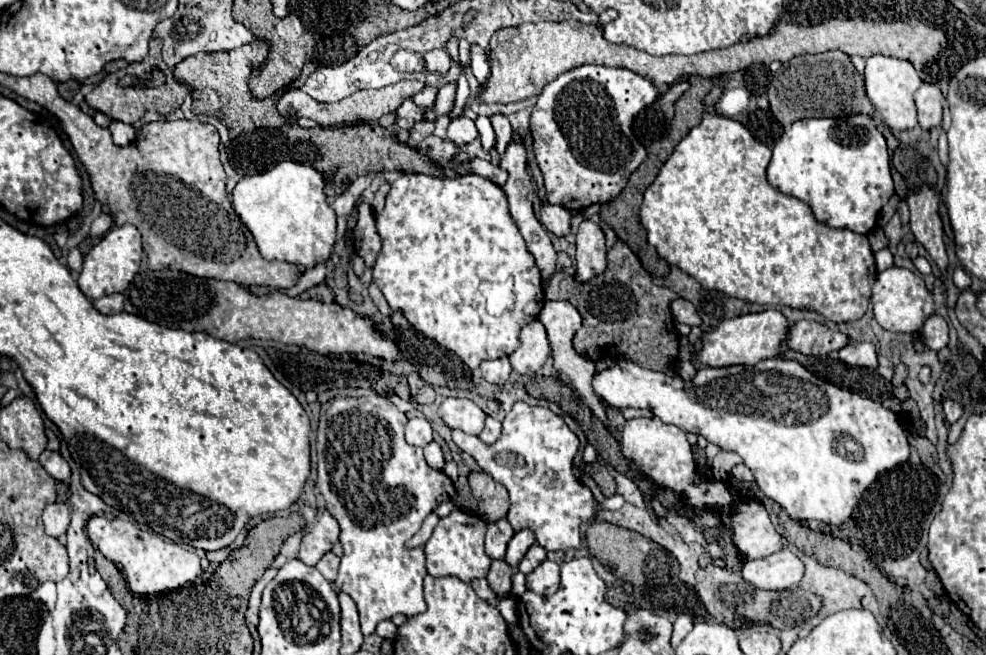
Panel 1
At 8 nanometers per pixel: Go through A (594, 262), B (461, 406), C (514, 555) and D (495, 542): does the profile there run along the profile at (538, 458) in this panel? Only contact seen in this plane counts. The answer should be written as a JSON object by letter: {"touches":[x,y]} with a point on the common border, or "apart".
{"A":"apart","B":{"touches":[465,432]},"C":{"touches":[530,530]},"D":{"touches":[510,524]}}

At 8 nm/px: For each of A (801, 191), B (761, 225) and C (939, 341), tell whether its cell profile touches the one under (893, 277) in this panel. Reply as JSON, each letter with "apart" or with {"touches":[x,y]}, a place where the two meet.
{"A":"apart","B":{"touches":[872,287]},"C":{"touches":[924,321]}}

